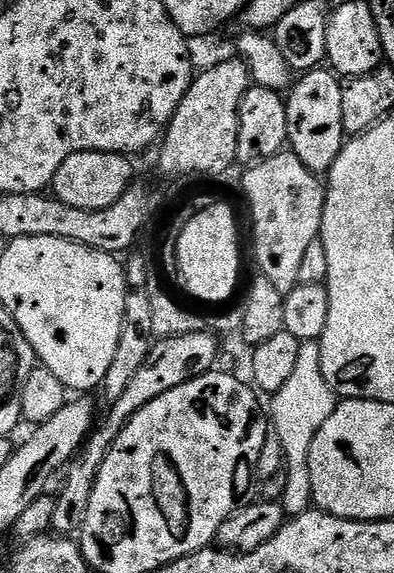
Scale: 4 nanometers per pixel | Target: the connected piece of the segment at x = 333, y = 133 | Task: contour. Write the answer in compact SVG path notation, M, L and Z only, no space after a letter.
M318 67L300 74L285 97L287 107L288 148L312 173L328 174L339 159L339 151L347 140L343 131L343 81L332 69Z

